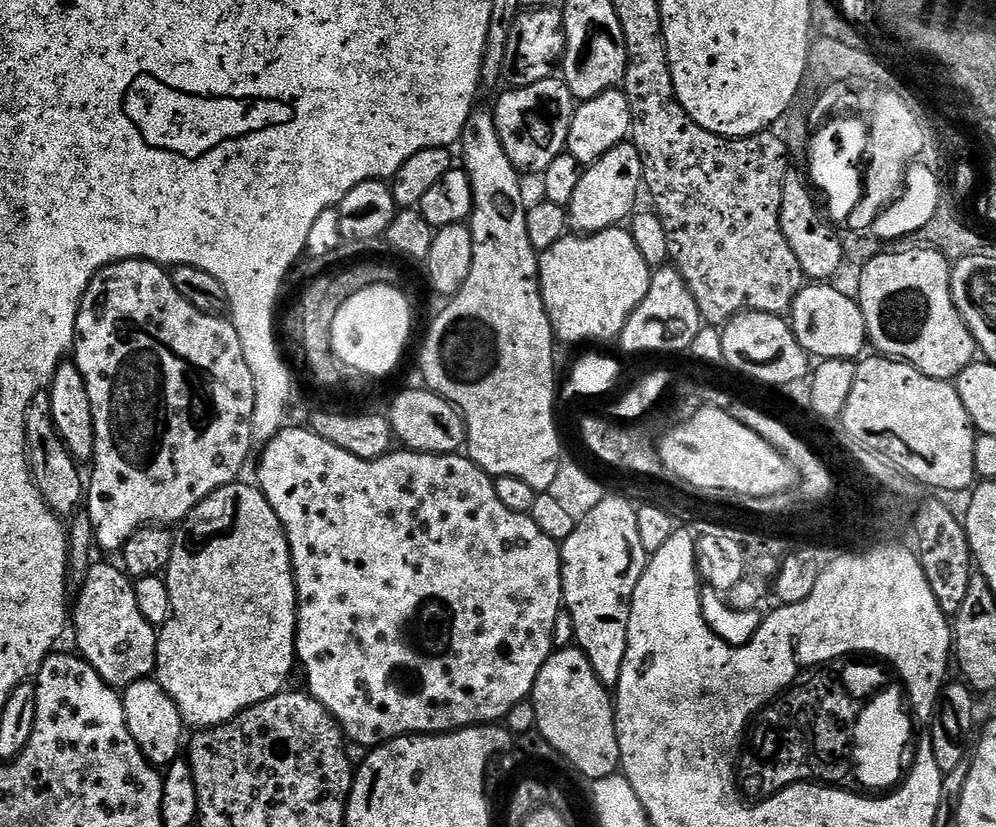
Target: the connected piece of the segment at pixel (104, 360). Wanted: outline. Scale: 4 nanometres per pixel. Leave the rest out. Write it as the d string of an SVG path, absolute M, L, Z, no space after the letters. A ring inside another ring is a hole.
M119 260L110 266L100 269L100 273L90 282L90 286L86 290L86 294L80 303L80 309L76 315L76 342L74 345L74 362L78 366L78 370L82 374L82 378L86 382L86 394L90 394L90 410L94 414L94 454L90 461L92 467L92 480L86 484L86 507L90 514L90 526L94 530L94 544L97 549L100 548L104 552L119 553L123 549L124 544L135 534L140 528L149 526L176 526L185 520L194 510L194 506L198 506L198 502L202 502L210 494L214 494L214 490L218 490L222 486L233 483L237 479L236 476L244 468L244 463L248 460L248 455L252 452L254 441L252 438L252 419L254 418L254 410L256 409L256 391L254 390L254 374L250 374L250 366L246 366L246 354L242 354L242 338L238 334L238 330L231 322L231 319L224 314L213 314L211 312L203 312L197 306L191 305L175 289L174 282L170 275L169 269L163 264L155 264L149 260Z

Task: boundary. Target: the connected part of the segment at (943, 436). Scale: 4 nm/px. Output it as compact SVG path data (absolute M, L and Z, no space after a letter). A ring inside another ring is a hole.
M872 354L869 360L861 359L856 364L856 373L854 374L854 384L850 389L849 397L846 398L846 404L842 415L844 421L843 431L853 436L864 447L874 450L878 454L882 454L890 462L894 462L894 466L898 466L907 476L914 478L925 489L941 488L944 492L964 492L977 483L978 477L974 470L974 442L977 438L977 431L970 422L970 414L966 414L966 406L962 406L962 398L958 398L958 390L955 383L939 380L938 378L930 378L926 374L922 374L912 364L905 364L902 360L894 360L887 356Z

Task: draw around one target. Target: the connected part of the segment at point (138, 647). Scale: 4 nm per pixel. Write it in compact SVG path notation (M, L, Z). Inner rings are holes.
M93 563L74 596L70 624L76 627L79 655L111 688L123 690L134 682L147 680L156 671L157 629L138 610L136 585L123 567Z

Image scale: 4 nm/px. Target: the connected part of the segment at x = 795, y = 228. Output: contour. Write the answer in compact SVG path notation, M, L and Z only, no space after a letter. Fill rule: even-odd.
M790 170L784 179L780 211L782 234L786 234L786 242L790 242L790 250L794 250L798 262L802 262L805 277L812 282L828 282L845 263L843 246L837 229L829 223L821 209L820 212L816 209L816 200L812 197L813 189L809 181L804 176L803 178L796 173L796 170Z

